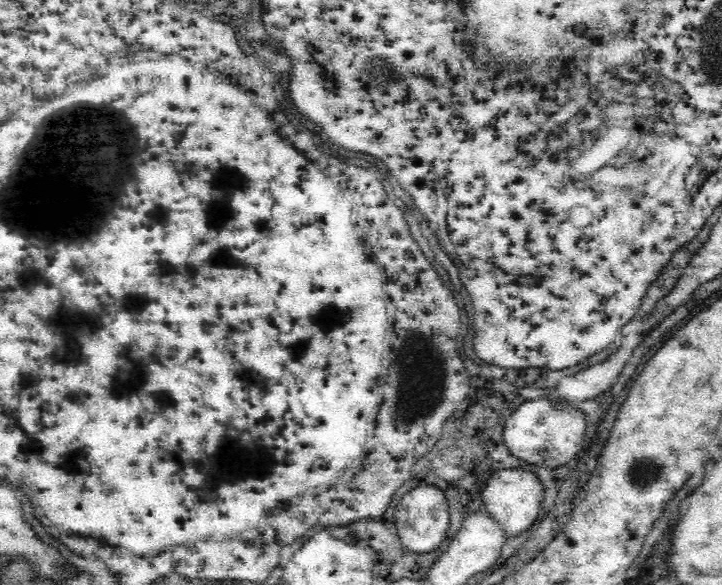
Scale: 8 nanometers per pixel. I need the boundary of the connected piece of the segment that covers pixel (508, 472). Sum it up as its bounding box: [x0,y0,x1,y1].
[483,466,546,536]

